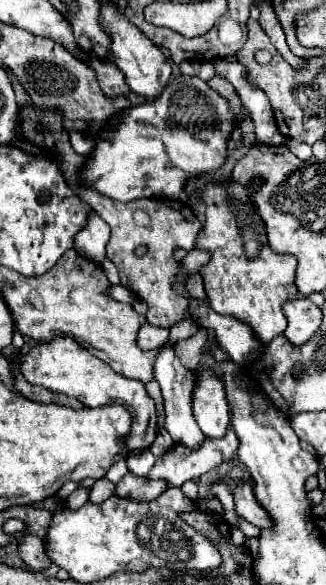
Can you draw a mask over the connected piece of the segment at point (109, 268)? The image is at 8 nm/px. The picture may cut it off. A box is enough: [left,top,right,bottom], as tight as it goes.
[101,257,120,285]

